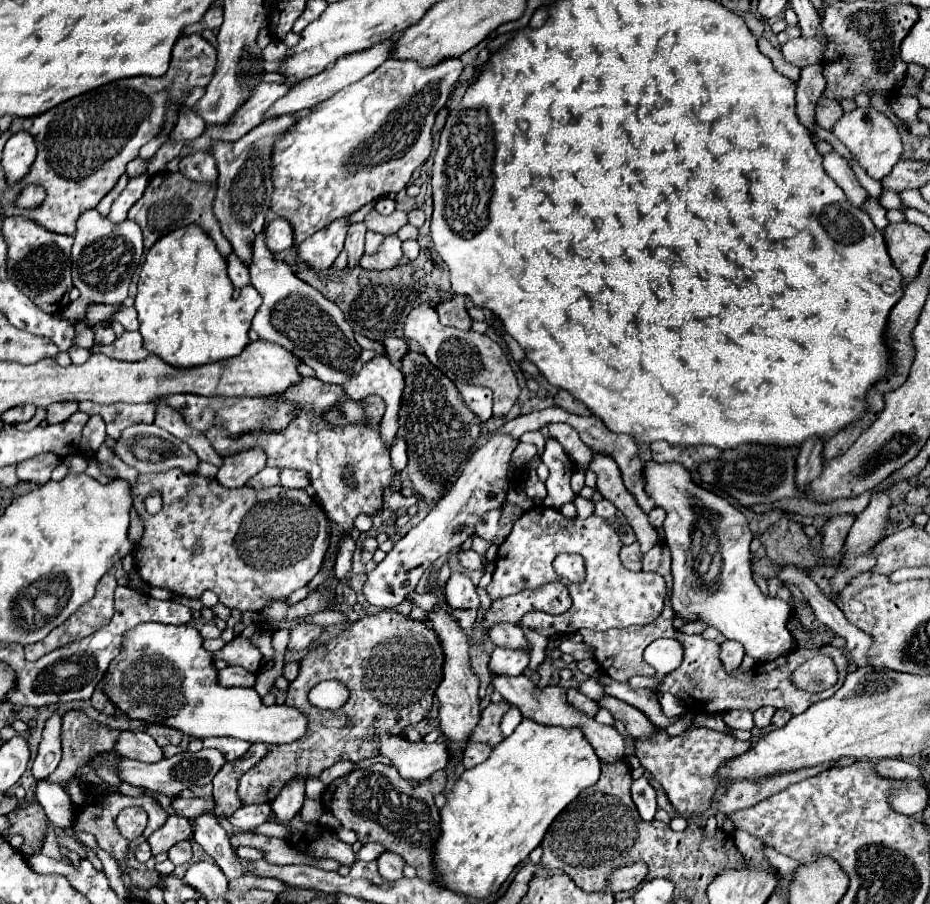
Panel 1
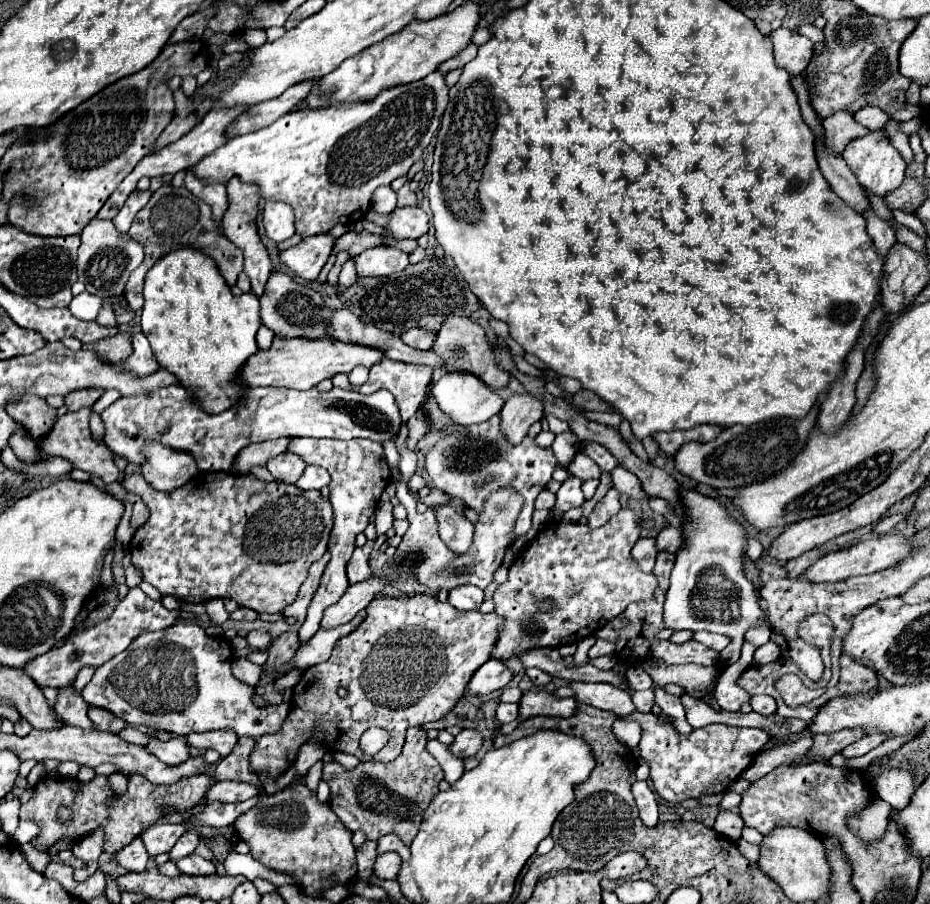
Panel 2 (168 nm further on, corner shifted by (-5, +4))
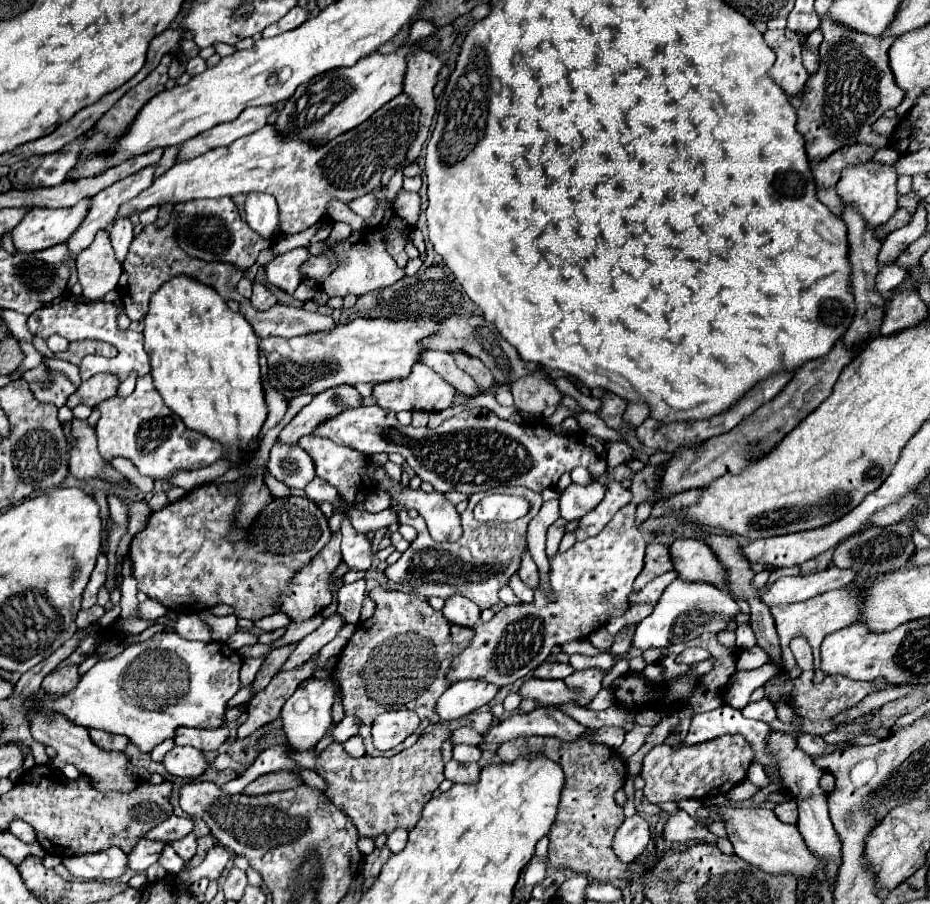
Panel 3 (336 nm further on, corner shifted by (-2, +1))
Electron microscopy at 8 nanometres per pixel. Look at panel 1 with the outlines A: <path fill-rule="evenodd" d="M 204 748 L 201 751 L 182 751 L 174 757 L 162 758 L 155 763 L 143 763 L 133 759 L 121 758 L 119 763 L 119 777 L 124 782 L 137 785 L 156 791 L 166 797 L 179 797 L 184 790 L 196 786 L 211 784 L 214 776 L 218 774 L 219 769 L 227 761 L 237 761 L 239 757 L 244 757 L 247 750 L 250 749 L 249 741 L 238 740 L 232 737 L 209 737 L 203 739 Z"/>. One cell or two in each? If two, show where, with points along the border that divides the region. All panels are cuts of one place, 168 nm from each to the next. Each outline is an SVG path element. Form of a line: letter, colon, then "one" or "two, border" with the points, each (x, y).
A: two, border (204, 748), (216, 748), (227, 760)

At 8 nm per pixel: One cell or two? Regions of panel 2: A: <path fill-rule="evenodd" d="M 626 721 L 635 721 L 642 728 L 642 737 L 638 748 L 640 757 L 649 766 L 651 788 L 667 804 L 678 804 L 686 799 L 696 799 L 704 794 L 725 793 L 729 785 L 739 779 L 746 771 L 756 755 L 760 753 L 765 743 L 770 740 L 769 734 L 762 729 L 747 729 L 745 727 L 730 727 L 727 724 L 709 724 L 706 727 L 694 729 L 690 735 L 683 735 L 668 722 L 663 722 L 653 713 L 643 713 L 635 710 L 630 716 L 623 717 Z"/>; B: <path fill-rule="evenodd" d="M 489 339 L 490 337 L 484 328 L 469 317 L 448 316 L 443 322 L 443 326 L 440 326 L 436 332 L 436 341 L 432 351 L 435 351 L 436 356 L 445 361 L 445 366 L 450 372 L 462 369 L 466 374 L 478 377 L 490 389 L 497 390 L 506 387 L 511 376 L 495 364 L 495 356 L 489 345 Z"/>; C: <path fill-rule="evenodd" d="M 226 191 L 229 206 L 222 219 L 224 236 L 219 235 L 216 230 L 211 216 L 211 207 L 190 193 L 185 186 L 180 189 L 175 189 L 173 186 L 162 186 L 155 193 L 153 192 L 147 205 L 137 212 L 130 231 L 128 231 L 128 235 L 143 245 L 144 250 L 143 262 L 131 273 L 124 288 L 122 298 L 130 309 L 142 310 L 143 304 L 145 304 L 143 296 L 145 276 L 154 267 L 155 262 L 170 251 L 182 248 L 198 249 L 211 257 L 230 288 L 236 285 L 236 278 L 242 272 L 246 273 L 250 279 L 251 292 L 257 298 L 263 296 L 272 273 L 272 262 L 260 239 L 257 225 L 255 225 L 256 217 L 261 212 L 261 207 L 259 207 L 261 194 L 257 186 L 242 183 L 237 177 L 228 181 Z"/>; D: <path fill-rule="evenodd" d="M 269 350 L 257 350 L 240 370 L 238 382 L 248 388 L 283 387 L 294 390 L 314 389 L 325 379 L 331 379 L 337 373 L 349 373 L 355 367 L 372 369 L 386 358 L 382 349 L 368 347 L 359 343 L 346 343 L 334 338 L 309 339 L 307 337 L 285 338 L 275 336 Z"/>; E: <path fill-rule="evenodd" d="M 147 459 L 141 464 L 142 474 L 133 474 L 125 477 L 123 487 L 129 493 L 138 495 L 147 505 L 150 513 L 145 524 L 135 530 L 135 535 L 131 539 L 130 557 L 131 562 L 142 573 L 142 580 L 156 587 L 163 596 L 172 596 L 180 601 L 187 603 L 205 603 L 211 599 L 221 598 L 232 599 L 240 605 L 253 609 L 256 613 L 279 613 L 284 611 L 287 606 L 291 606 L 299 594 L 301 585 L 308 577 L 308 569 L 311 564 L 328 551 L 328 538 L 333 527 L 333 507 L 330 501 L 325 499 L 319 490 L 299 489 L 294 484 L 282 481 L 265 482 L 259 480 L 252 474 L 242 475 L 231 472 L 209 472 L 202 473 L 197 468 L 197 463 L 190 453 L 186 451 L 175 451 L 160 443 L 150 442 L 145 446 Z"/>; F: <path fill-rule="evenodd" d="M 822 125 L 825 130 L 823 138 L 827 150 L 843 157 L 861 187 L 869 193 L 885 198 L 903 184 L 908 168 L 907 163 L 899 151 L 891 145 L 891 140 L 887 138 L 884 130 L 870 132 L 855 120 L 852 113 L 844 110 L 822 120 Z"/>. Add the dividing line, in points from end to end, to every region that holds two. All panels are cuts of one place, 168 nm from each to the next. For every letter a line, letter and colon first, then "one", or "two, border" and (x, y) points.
A: one
B: one
C: two, border (224, 235), (242, 253), (243, 271)
D: one
E: two, border (200, 472), (186, 483), (170, 491), (157, 490), (142, 474)
F: two, border (869, 132), (864, 136), (855, 137), (843, 149), (842, 155)

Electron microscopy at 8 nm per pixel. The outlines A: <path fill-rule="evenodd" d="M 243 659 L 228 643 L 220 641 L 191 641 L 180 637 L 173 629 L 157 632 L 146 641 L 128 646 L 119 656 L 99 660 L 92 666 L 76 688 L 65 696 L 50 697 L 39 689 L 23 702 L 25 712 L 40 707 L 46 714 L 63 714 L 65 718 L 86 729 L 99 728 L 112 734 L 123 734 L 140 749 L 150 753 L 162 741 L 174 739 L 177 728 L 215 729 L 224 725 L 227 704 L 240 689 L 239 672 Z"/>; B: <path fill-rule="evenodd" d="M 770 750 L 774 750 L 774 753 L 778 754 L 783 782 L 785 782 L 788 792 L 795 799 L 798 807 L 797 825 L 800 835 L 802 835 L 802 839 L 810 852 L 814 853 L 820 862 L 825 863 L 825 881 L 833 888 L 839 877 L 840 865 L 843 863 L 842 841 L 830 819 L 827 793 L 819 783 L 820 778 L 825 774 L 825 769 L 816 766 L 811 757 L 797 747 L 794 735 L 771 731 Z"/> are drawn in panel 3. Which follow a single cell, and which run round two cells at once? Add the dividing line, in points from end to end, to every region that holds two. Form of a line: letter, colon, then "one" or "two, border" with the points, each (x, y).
A: one
B: one

